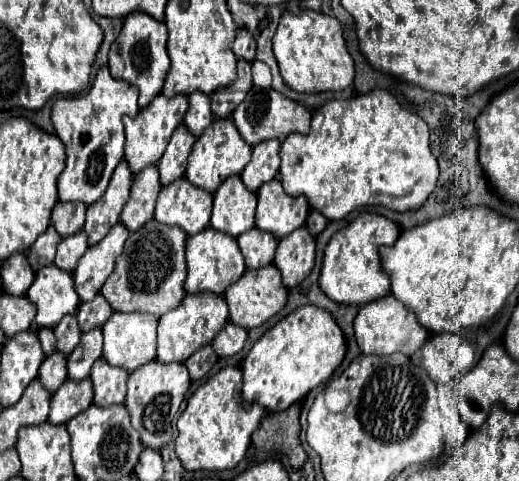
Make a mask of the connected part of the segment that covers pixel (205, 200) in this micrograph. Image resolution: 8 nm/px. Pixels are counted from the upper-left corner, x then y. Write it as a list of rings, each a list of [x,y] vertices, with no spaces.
[[[185,177],[161,189],[155,207],[155,219],[163,225],[179,227],[189,237],[209,227],[213,195],[191,185]]]

